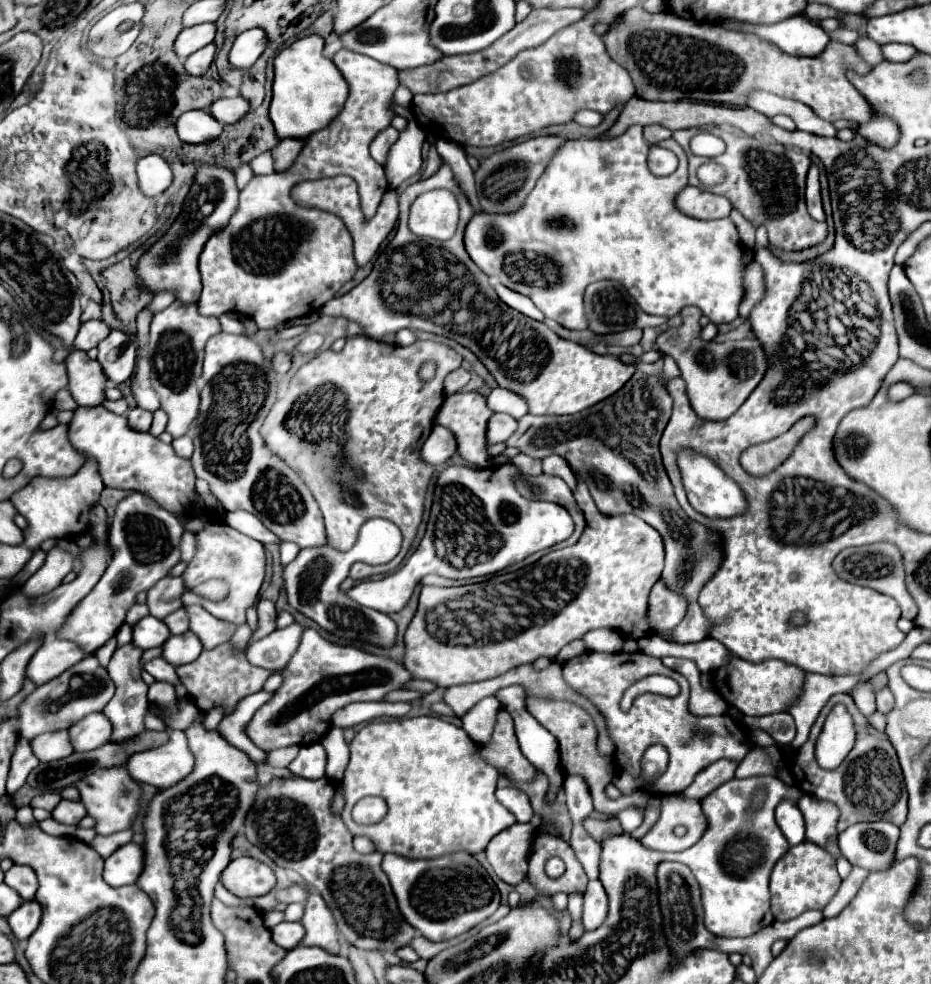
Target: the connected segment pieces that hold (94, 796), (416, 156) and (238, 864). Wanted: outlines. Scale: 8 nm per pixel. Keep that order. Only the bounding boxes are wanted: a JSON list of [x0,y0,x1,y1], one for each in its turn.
[[76,763,142,835],[386,119,426,189],[222,857,276,897]]

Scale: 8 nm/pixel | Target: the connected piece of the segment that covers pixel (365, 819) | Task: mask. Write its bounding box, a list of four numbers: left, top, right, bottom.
[352,797,388,825]

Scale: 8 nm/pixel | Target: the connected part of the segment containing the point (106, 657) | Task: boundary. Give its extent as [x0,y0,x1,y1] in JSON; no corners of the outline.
[96,637,116,667]

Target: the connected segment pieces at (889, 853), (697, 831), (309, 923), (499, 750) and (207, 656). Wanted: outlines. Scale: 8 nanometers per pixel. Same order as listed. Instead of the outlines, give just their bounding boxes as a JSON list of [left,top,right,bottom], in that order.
[[838,821,898,871],[640,793,706,852],[302,889,340,953],[478,709,536,781],[176,643,272,715]]

